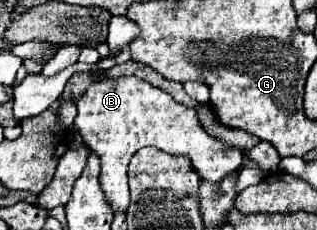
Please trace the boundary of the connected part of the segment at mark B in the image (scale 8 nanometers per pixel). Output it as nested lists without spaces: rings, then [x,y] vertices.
[[[119,77],[119,79],[105,79],[99,83],[93,83],[83,97],[77,103],[77,117],[73,121],[73,125],[77,127],[79,135],[83,137],[83,143],[101,159],[101,175],[99,175],[99,183],[103,187],[105,199],[111,207],[113,213],[125,213],[129,207],[129,185],[127,185],[127,165],[129,159],[147,145],[163,145],[163,151],[171,151],[173,155],[187,155],[195,167],[195,171],[199,173],[201,179],[211,179],[211,181],[219,181],[225,175],[229,175],[231,171],[239,169],[243,165],[243,153],[227,143],[217,141],[215,137],[211,137],[201,123],[197,121],[197,111],[189,109],[181,103],[177,103],[169,93],[155,89],[153,85],[145,83],[139,77]]]

